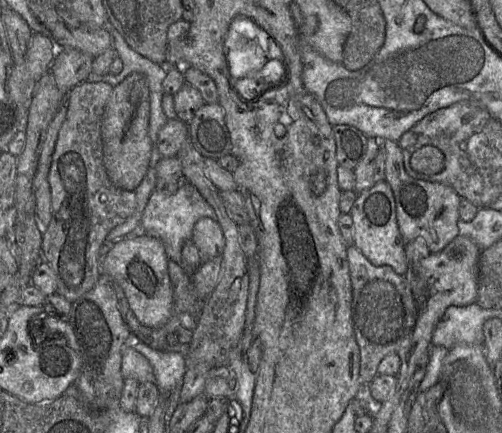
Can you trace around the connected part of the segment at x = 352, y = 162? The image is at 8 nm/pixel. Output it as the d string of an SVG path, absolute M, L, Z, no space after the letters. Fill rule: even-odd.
M339 124L332 126L339 165L354 169L367 151L367 136L357 128Z

